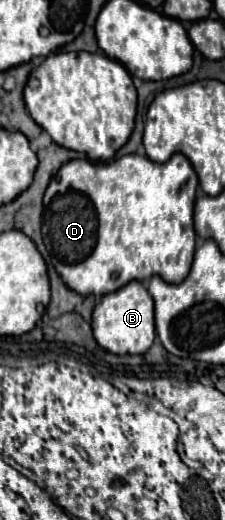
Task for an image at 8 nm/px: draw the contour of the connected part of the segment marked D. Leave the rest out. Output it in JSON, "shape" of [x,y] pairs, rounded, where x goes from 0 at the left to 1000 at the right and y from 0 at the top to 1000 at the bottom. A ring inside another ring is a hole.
{"shape":[[[560,296],[524,308],[444,315],[391,308],[293,312],[196,373],[196,465],[249,523],[302,554],[364,569],[462,569],[587,538],[631,542],[693,527],[738,542],[800,546],[836,531],[862,492],[876,452],[853,400],[871,387],[871,362],[880,338],[809,296],[773,296],[729,315],[693,315],[613,296]]]}

